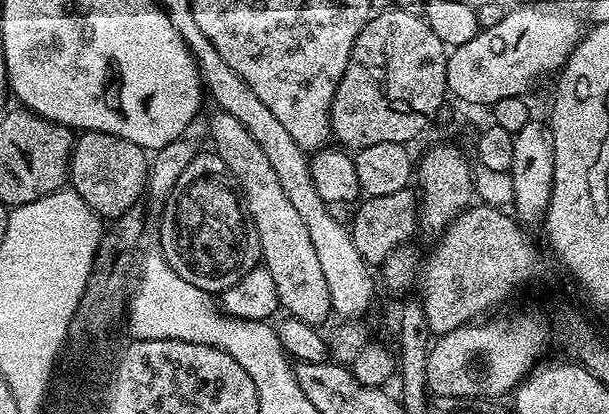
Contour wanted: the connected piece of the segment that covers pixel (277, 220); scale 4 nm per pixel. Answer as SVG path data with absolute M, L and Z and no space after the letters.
M214 112L208 118L208 138L214 141L213 153L218 154L224 164L228 164L228 172L234 177L246 213L256 228L262 262L268 272L272 272L279 307L286 310L285 313L291 318L299 318L310 326L321 327L322 321L332 314L328 283L324 280L320 263L316 261L316 251L312 249L312 236L308 236L308 227L304 220L300 220L300 212L296 212L288 196L284 196L284 188L268 156L264 156L264 148L252 140L248 128L244 128L236 116L225 112Z

